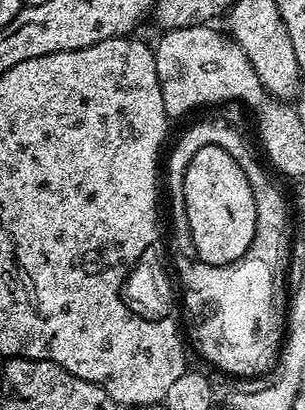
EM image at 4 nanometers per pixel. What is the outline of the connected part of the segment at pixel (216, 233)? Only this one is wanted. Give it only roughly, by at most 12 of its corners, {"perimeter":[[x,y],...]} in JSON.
{"perimeter":[[204,145],[184,175],[196,259],[228,265],[256,231],[244,170]]}

